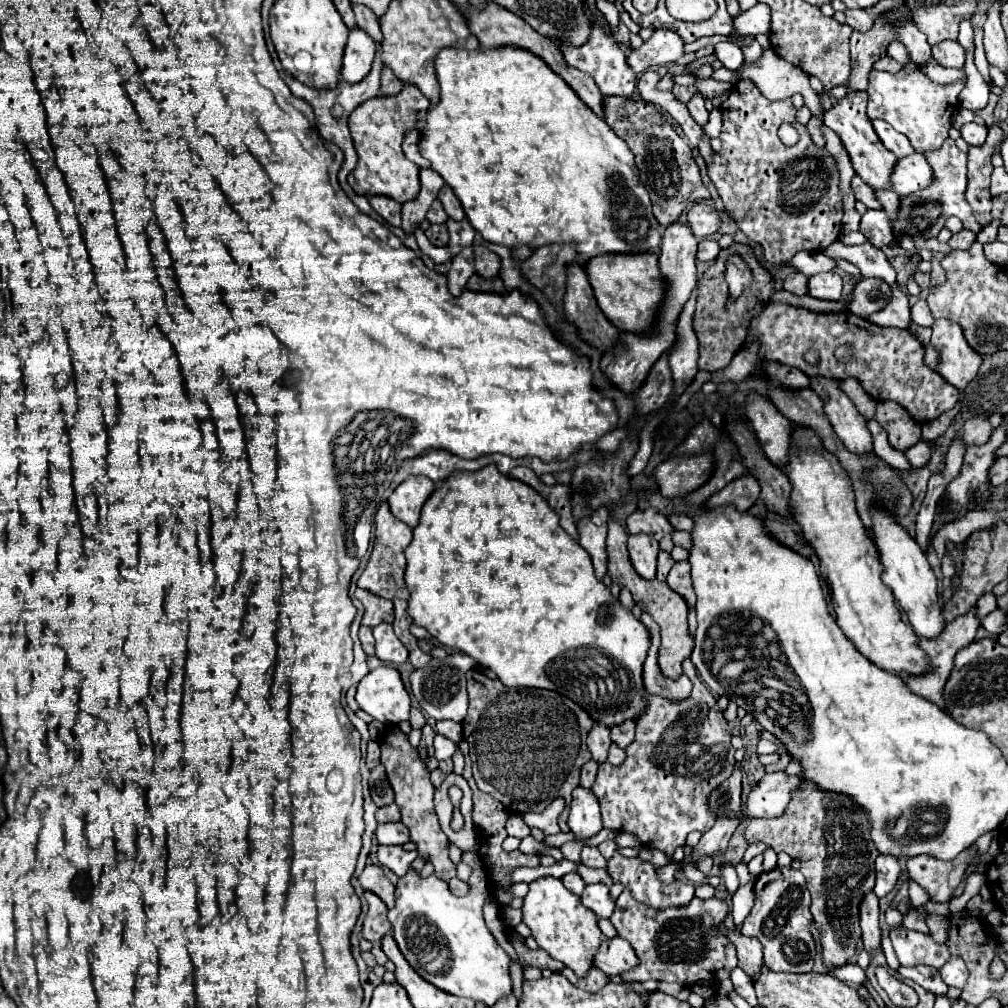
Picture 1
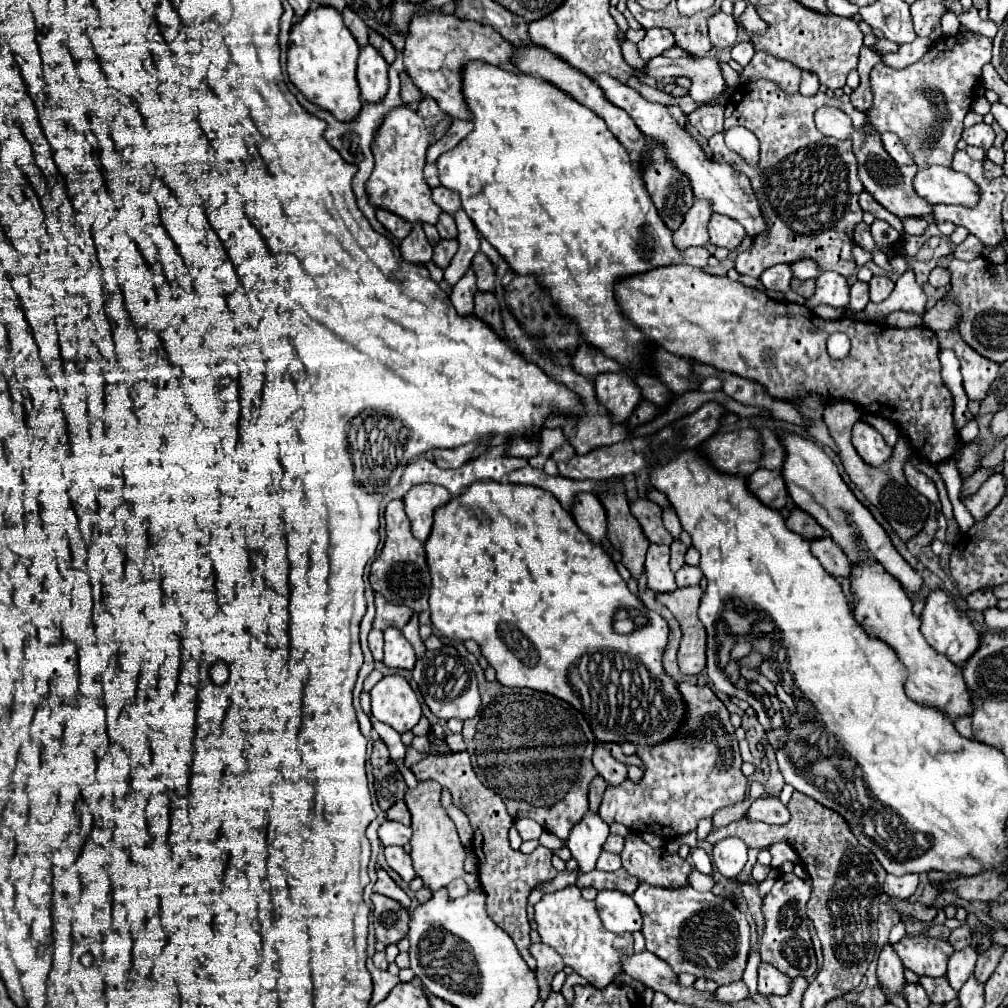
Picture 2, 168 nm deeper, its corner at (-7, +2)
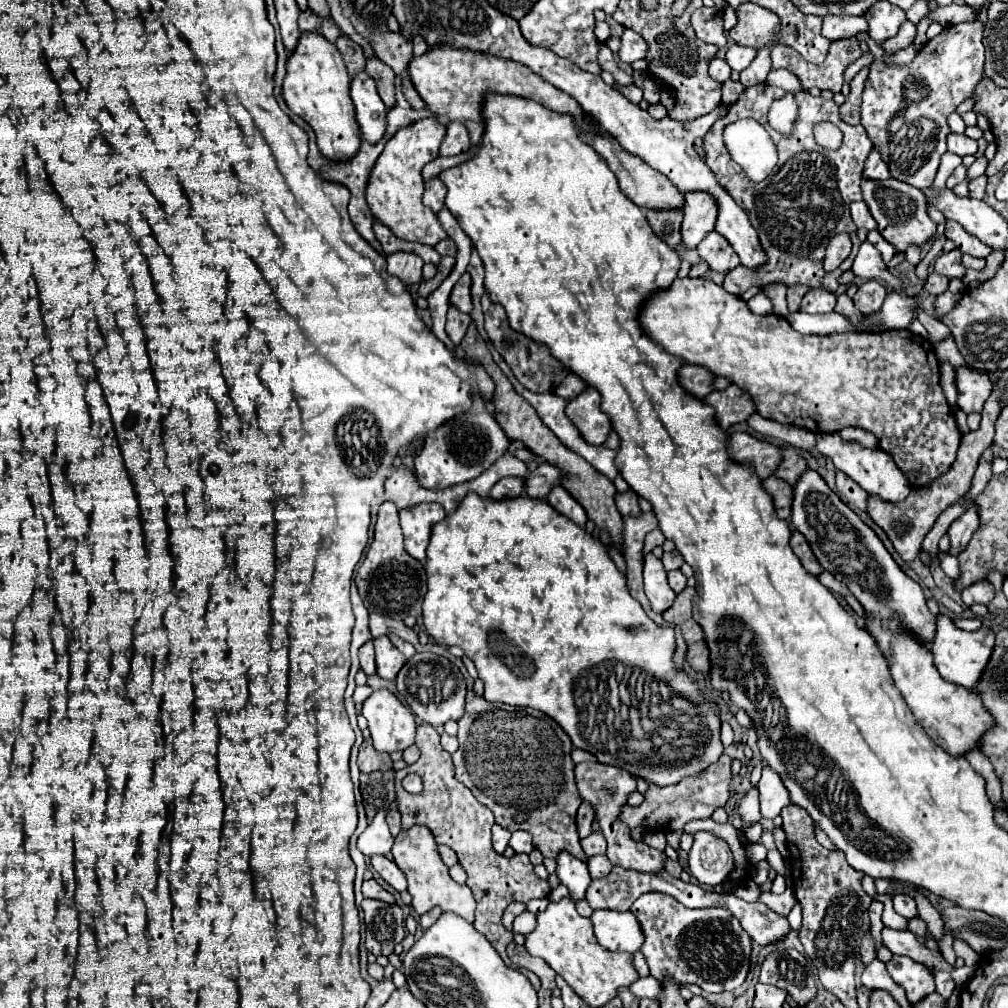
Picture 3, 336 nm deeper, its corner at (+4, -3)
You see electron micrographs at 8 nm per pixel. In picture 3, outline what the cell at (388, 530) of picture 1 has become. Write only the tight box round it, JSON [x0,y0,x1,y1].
[355,501,427,619]

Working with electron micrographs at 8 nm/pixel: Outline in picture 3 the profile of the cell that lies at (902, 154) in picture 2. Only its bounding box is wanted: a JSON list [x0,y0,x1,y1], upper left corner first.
[863,149,889,181]

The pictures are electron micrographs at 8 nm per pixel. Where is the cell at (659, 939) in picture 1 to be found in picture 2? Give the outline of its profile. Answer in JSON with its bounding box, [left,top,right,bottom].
[632,882,750,986]

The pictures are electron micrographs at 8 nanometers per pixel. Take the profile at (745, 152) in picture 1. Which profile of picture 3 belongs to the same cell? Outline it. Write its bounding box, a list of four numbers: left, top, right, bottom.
[703,83,873,297]

